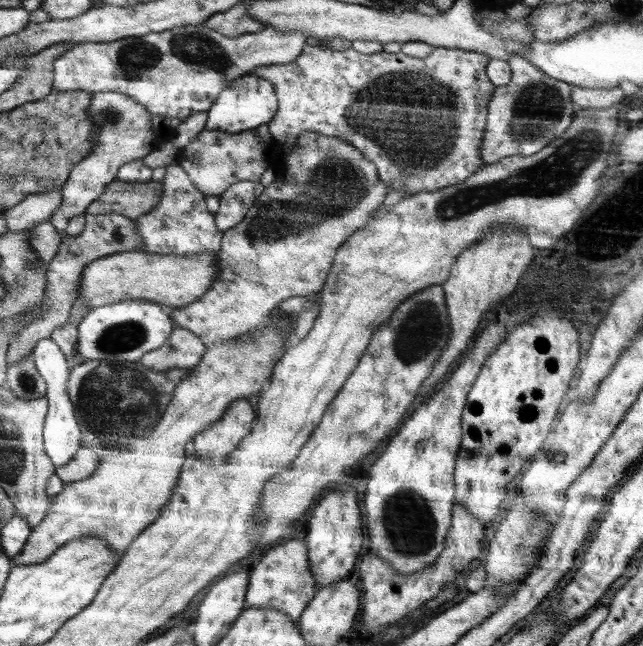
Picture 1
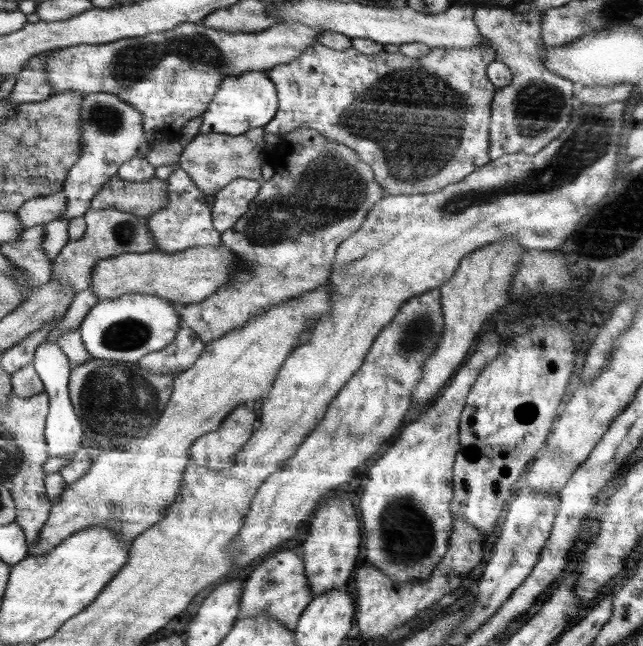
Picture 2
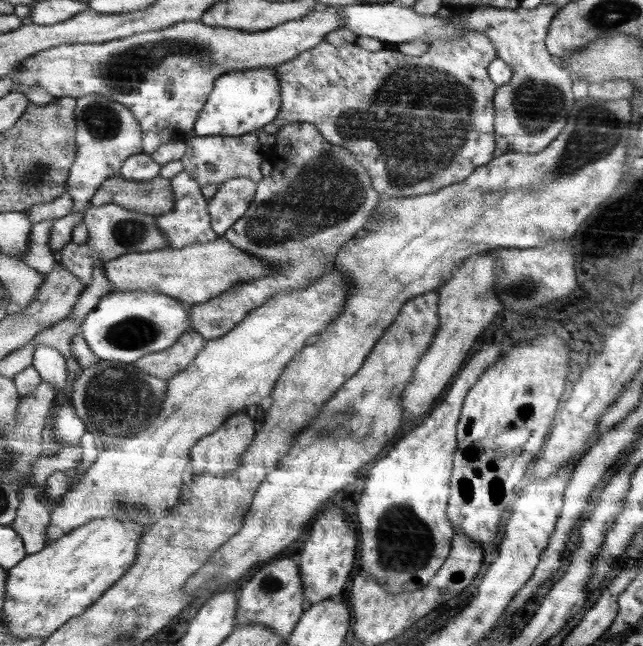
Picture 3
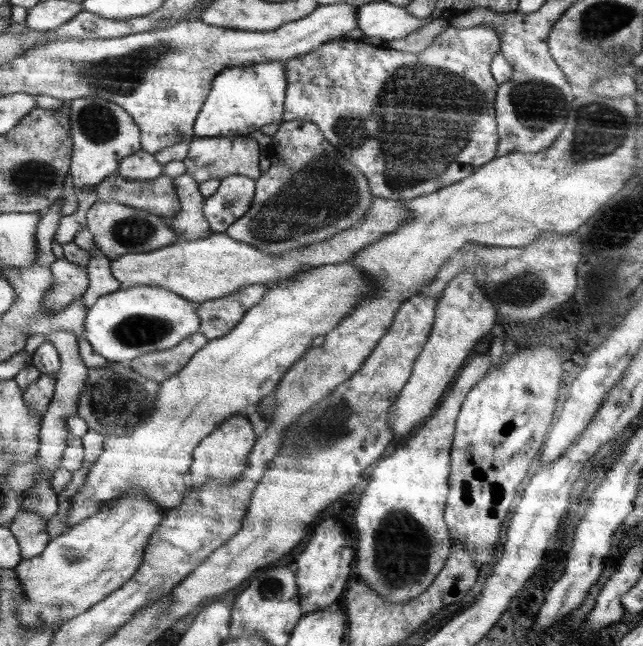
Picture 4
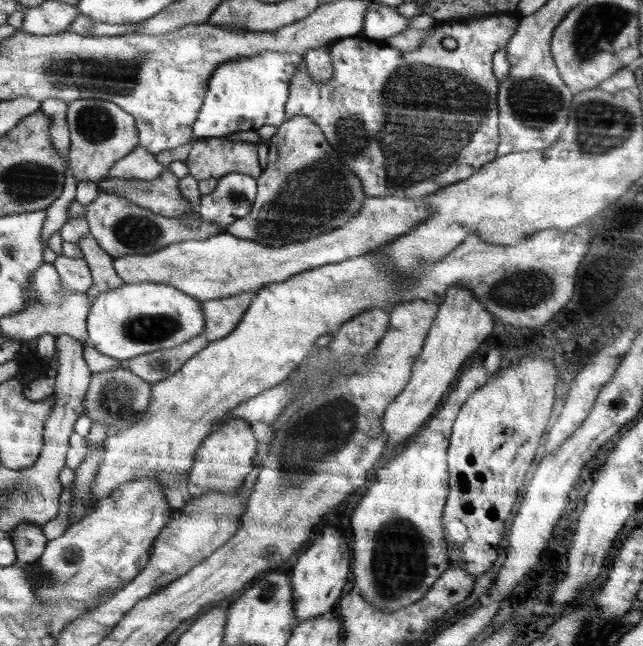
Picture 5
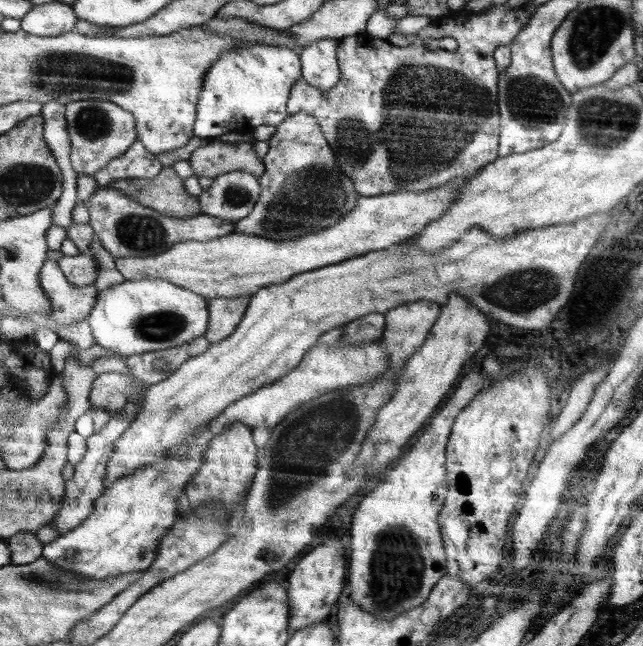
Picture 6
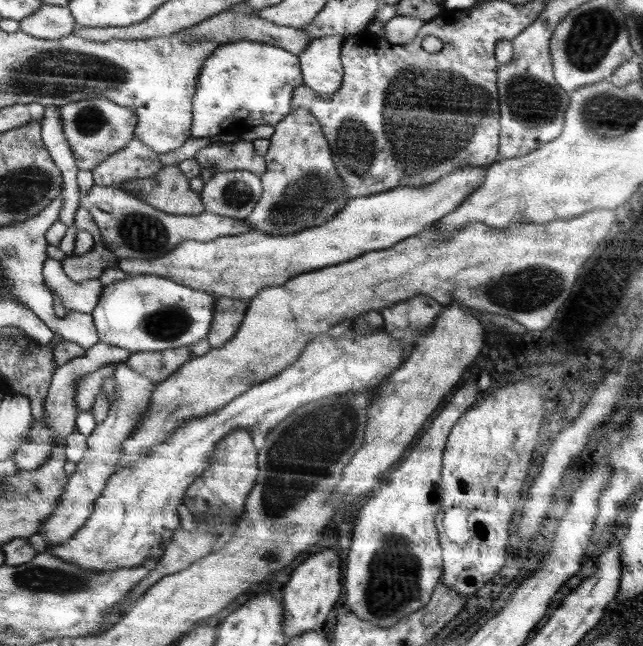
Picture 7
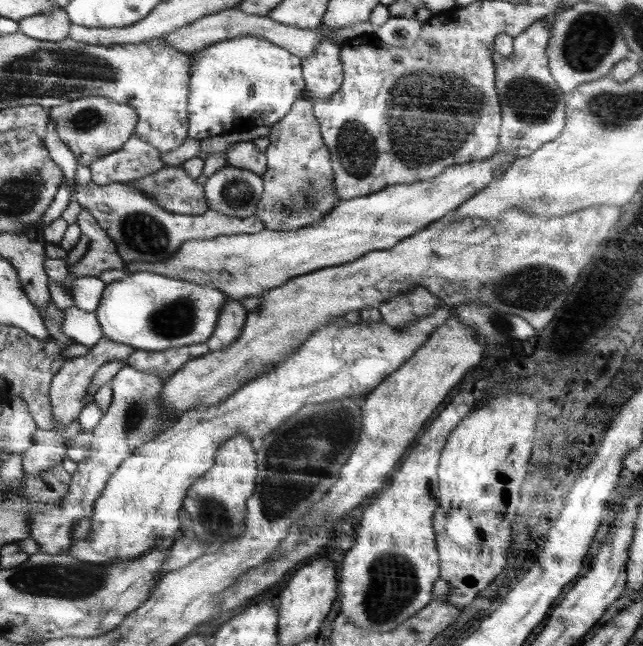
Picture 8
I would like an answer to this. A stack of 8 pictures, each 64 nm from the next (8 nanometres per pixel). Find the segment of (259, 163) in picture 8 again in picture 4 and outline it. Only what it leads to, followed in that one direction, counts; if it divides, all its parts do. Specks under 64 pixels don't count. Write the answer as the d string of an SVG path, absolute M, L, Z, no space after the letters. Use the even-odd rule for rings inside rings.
M193 137L188 144L188 154L181 162L186 173L199 184L211 179L222 181L233 175L248 176L256 181L262 175L259 166L262 147L251 137Z

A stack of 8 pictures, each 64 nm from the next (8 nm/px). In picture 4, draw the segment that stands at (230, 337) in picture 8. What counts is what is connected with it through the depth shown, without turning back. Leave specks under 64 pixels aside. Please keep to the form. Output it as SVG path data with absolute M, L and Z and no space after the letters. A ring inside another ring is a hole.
M270 280L264 284L250 284L232 294L197 305L199 332L209 341L228 334L244 314L263 299L268 289L286 282L287 280Z

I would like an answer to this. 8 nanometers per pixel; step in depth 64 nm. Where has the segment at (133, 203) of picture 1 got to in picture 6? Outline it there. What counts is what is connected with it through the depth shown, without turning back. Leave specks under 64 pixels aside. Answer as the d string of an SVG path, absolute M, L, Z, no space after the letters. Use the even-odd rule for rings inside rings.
M171 167L152 179L112 180L108 188L114 188L139 204L146 205L168 217L188 218L200 215L202 207L198 198L188 195L184 180Z

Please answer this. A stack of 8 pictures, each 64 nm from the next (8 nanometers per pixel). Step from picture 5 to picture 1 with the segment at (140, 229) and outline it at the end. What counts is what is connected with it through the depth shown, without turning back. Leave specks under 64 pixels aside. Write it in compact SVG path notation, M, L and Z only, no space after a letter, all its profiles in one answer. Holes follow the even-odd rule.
M107 213L102 215L85 214L84 230L80 234L62 239L58 252L47 264L46 285L43 290L43 311L41 315L32 321L20 334L10 338L7 350L7 366L10 363L24 360L31 356L34 345L42 339L48 339L52 331L64 327L71 314L73 303L78 298L80 280L84 276L84 268L96 259L102 259L116 253L140 251L143 242L139 237L135 219L122 216L119 213Z

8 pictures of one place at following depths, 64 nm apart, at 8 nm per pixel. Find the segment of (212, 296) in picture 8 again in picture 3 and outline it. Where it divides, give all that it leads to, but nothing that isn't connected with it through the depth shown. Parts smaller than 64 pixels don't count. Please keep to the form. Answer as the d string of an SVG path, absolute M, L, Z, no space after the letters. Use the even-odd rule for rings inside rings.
M151 290L110 292L86 315L79 332L98 358L130 364L150 355L151 352L166 350L184 331L193 329L188 314L189 308L190 305L163 292Z

